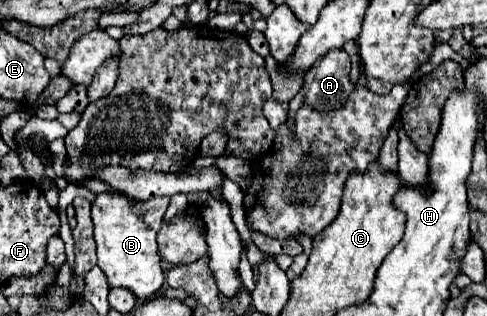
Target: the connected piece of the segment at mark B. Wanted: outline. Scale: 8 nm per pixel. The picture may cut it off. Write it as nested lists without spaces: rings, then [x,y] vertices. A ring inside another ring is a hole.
[[[120,192],[96,194],[92,204],[94,240],[98,246],[98,266],[108,276],[112,288],[128,288],[136,298],[146,300],[156,294],[164,284],[160,268],[160,254],[156,244],[156,232],[162,226],[162,216],[170,198],[152,198],[148,202],[132,202]]]

